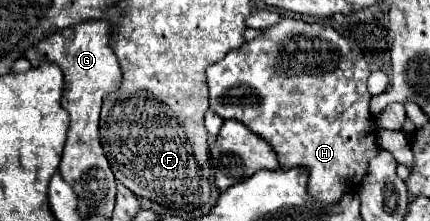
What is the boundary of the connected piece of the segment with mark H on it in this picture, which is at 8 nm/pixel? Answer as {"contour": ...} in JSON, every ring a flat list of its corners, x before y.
{"contour":[[284,17,280,23,264,29,264,33,254,41,244,43,244,47,230,51,222,61,210,65,206,75,210,109,224,119,244,123,256,135,266,139,276,151,282,169,296,165,306,167,310,173,308,191,312,197,330,205,336,203,340,195,356,193,360,189,360,179,364,179,370,159,380,153,376,135,372,133,374,121,368,109,370,93,366,91,366,81,370,67,330,25]]}

